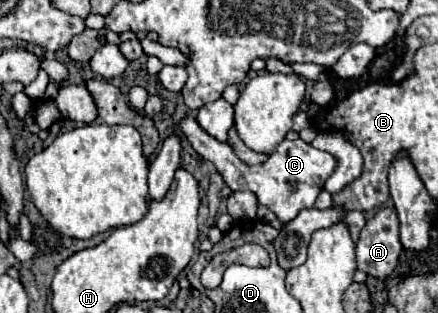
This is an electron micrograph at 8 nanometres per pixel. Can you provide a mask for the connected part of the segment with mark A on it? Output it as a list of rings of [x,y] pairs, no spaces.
[[[381,208],[361,230],[357,242],[359,270],[385,280],[399,264],[399,218],[393,208]]]

